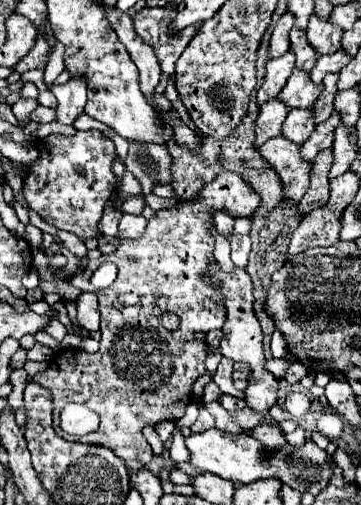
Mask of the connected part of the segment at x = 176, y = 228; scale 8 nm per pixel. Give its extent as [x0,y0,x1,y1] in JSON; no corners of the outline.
[35,173,261,463]

